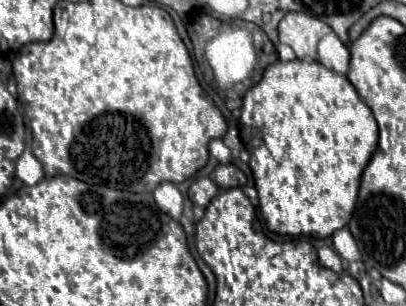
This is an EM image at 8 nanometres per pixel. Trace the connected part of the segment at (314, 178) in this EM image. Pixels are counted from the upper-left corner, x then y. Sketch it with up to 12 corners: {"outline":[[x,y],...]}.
{"outline":[[274,62],[240,138],[268,230],[328,238],[378,124],[344,74]]}

